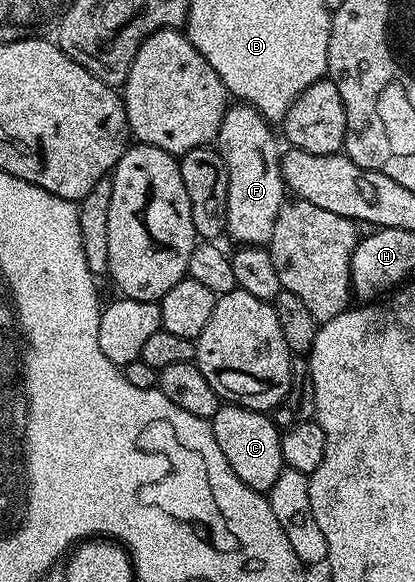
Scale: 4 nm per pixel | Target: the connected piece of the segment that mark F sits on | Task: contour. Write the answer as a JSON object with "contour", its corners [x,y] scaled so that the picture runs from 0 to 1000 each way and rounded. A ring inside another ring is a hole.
{"contour":[[[569,175],[542,186],[535,216],[525,235],[525,259],[545,278],[554,306],[554,326],[545,347],[547,404],[561,405],[578,423],[636,423],[660,402],[660,381],[670,381],[670,361],[689,349],[689,325],[675,290],[677,256],[665,256],[665,241],[655,235],[648,208],[622,187],[595,175]]]}

